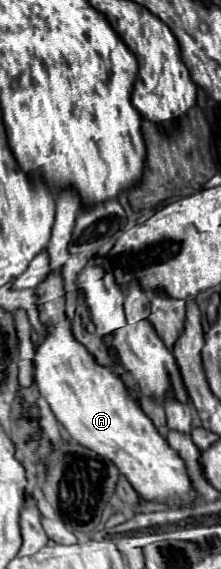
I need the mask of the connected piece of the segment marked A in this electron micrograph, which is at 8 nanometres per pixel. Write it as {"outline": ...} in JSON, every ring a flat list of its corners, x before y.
{"outline":[[61,191,57,197,51,239,47,243,51,271,47,279,35,287,39,321,47,335,45,341,35,349,33,381,69,437,79,445,99,453,101,457,115,461,117,469,131,481,141,499,163,501,171,507,175,507,179,499,195,501,195,491,191,489,191,481,179,453,175,453,163,441,151,419,141,411,137,401,129,397,119,375,113,369,99,365,87,347,81,345,71,333,71,321,65,315,65,287,61,269,69,259,67,245,71,239,71,225,75,225,75,217,79,213,79,197,75,197,75,191]]}

